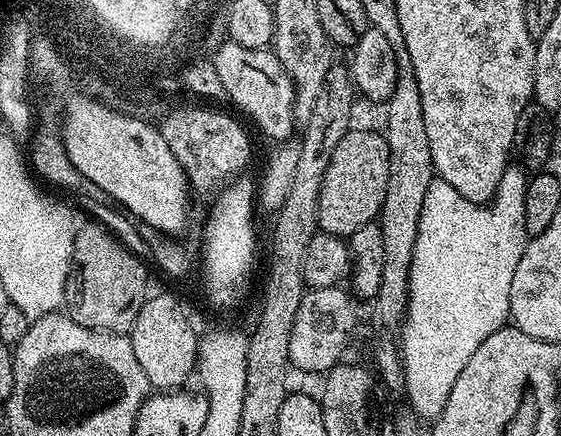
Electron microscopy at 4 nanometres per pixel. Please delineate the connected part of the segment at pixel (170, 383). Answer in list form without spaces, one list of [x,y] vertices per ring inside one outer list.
[[[169,293],[146,296],[143,307],[128,334],[131,347],[135,347],[135,359],[143,367],[150,386],[157,391],[177,391],[197,368],[199,333],[193,330],[185,309]]]

